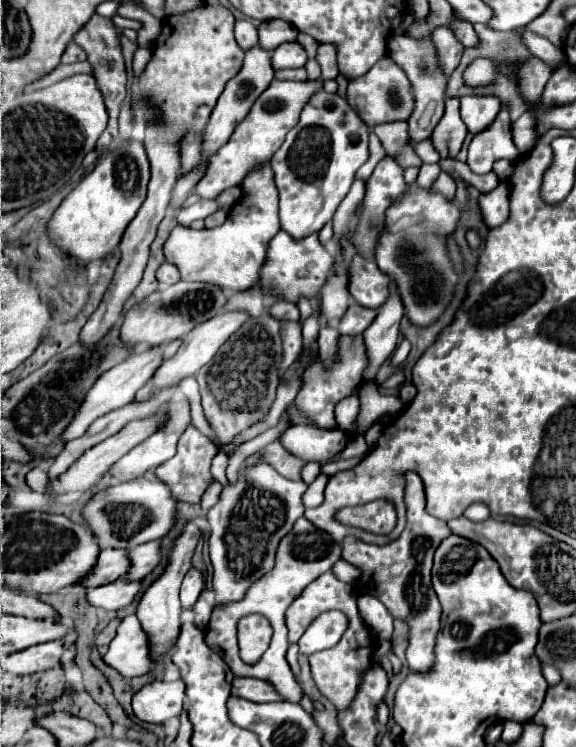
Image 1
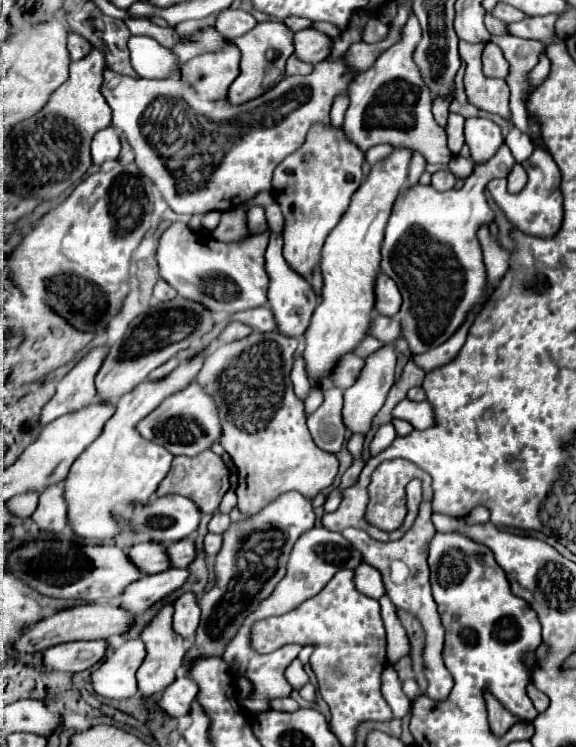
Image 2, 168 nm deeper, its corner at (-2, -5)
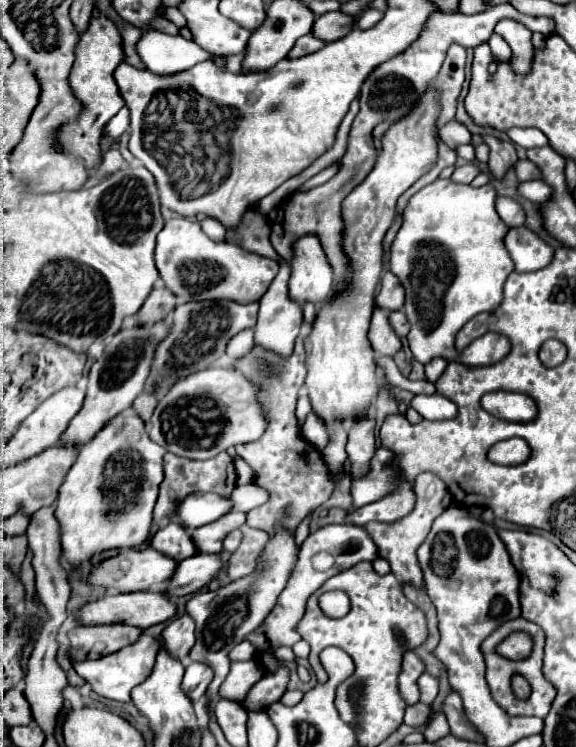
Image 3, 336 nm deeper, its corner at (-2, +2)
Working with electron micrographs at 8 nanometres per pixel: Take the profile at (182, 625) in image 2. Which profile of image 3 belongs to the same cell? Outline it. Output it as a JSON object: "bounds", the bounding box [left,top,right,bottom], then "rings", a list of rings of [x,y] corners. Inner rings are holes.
{"bounds":[161,615,195,661],"rings":[[[189,615],[173,619],[171,625],[167,625],[167,629],[161,633],[161,637],[165,651],[169,651],[175,659],[185,661],[195,643],[195,623]]]}

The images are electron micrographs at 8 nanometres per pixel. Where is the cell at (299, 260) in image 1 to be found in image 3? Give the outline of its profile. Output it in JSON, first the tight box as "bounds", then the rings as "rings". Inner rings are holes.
{"bounds":[255,261,303,359],"rings":[[[281,261],[277,277],[271,281],[267,293],[259,299],[259,321],[255,325],[255,343],[259,347],[263,347],[265,351],[277,353],[283,359],[287,359],[293,353],[295,339],[297,339],[297,335],[301,331],[301,323],[303,323],[301,307],[297,303],[291,303],[291,299],[287,299],[287,275],[289,275],[289,271],[291,271],[289,263]]]}

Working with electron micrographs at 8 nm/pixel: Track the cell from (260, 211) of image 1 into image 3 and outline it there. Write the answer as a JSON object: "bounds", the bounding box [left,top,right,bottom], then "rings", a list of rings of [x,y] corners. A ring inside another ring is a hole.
{"bounds":[155,217,279,303],"rings":[[[175,217],[165,223],[157,235],[155,267],[165,287],[179,299],[235,299],[239,303],[255,303],[275,279],[279,265],[267,257],[245,251],[233,243],[211,241],[197,221]]]}

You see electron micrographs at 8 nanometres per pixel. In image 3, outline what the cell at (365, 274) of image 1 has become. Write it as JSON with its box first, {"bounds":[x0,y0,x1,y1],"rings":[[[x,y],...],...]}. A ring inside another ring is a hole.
{"bounds":[375,271,405,311],"rings":[[[391,271],[383,273],[381,291],[375,301],[381,309],[387,309],[387,311],[399,311],[403,307],[405,291],[403,291],[403,285],[399,283],[399,279],[395,279],[395,275],[391,275]]]}

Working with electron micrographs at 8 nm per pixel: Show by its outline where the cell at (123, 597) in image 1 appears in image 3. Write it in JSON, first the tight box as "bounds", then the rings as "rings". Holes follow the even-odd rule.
{"bounds":[167,553,223,599],"rings":[[[199,553],[191,559],[185,559],[177,567],[173,579],[169,581],[171,585],[169,585],[167,593],[171,595],[171,599],[177,599],[177,597],[189,595],[189,593],[197,593],[199,589],[207,587],[209,581],[213,581],[217,577],[221,567],[223,567],[223,561],[217,553],[215,555]]]}

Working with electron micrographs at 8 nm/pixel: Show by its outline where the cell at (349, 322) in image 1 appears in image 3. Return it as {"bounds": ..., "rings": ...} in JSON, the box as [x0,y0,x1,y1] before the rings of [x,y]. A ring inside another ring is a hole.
{"bounds":[389,311,409,337],"rings":[[[403,311],[389,313],[389,321],[391,321],[391,325],[393,325],[393,329],[395,329],[395,333],[399,337],[405,337],[409,333],[409,321],[407,321],[407,317],[405,317]]]}

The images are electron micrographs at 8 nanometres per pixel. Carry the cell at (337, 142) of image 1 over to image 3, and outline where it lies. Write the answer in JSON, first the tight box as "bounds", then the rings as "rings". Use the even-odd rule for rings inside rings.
{"bounds":[289,235,333,305],"rings":[[[305,235],[295,243],[295,257],[291,261],[289,277],[289,299],[305,305],[321,305],[331,293],[333,273],[323,255],[321,243],[313,235]]]}

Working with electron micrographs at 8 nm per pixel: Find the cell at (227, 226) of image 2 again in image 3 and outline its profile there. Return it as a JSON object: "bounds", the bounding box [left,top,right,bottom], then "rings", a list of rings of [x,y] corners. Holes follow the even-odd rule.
{"bounds":[227,209,281,263],"rings":[[[253,209],[253,211],[247,211],[247,215],[243,217],[239,233],[227,233],[227,241],[231,243],[239,241],[243,249],[281,263],[279,253],[271,247],[271,241],[269,241],[269,227],[271,227],[269,219],[261,215],[257,209]]]}

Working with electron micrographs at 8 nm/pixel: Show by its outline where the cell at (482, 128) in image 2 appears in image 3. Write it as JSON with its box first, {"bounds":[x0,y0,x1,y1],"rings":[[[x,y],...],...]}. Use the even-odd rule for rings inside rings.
{"bounds":[485,137,519,181],"rings":[[[485,137],[485,143],[491,147],[491,159],[489,159],[489,171],[495,179],[503,181],[505,175],[515,167],[519,161],[515,145],[495,139],[495,137]]]}

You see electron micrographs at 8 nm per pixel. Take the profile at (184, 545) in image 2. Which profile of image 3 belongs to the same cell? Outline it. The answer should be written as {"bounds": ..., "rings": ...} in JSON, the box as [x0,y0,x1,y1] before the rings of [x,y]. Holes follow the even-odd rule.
{"bounds":[193,511,247,553],"rings":[[[241,511],[227,513],[223,519],[217,519],[215,525],[203,525],[193,531],[193,541],[199,549],[199,553],[221,553],[223,551],[223,539],[245,525],[247,515]]]}

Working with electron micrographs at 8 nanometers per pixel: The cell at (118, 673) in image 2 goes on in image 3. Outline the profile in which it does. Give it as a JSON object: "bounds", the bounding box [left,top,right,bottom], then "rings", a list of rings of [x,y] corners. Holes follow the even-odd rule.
{"bounds":[73,633,161,703],"rings":[[[143,633],[137,639],[137,643],[131,643],[131,645],[127,645],[127,647],[115,651],[115,653],[103,655],[99,659],[73,661],[73,669],[87,683],[91,683],[91,687],[93,687],[93,691],[97,695],[107,697],[107,699],[113,699],[113,701],[127,703],[127,701],[131,701],[131,689],[137,687],[139,683],[143,683],[151,675],[153,665],[155,665],[155,657],[159,653],[159,645],[161,645],[161,639],[155,639],[155,637],[149,637],[149,635]]]}

